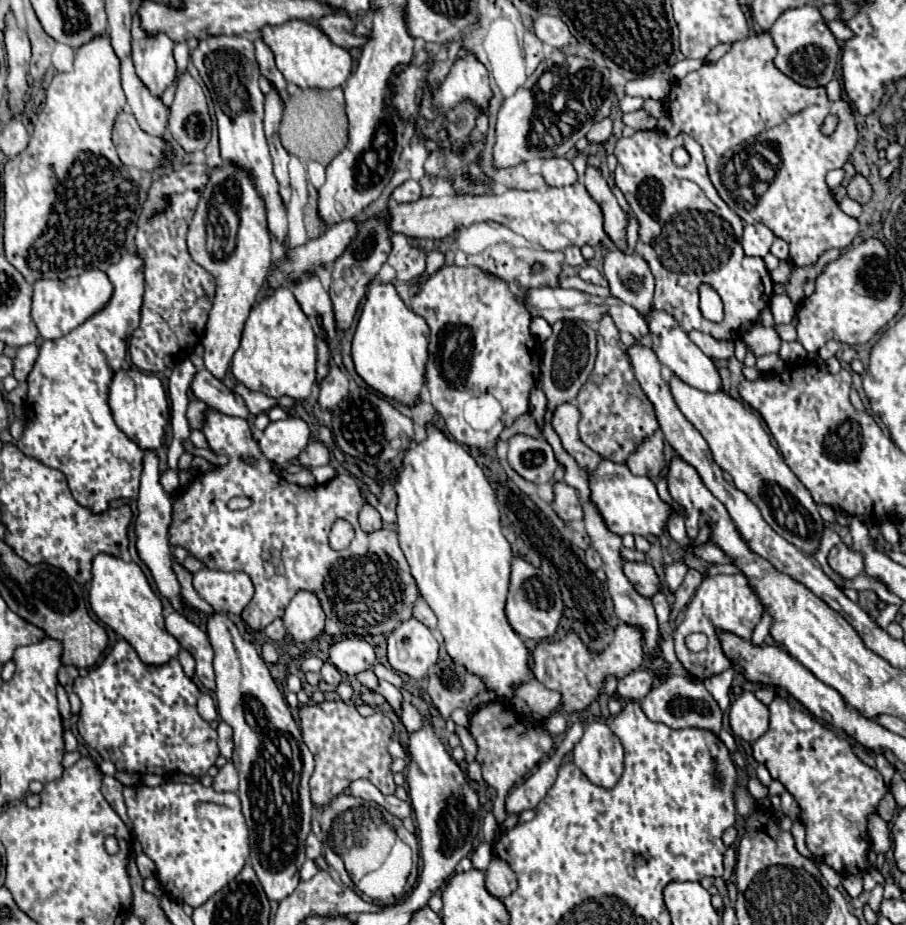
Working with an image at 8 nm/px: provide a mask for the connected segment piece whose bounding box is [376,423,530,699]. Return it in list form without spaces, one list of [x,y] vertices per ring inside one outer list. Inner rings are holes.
[[[426,423],[424,441],[412,443],[398,461],[386,463],[376,473],[376,479],[380,485],[386,485],[390,479],[390,485],[398,495],[396,525],[400,549],[410,563],[420,595],[438,617],[438,629],[444,637],[448,655],[456,663],[462,663],[468,671],[480,675],[488,689],[492,689],[500,699],[510,699],[512,685],[524,683],[530,677],[530,667],[528,649],[516,631],[512,631],[504,613],[513,554],[502,533],[495,490],[484,477],[476,459],[460,443],[448,439],[434,423]]]

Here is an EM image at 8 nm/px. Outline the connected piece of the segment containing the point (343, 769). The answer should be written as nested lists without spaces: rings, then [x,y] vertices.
[[[322,701],[314,705],[300,705],[298,725],[306,747],[314,753],[314,773],[310,777],[312,803],[316,807],[330,805],[340,793],[348,793],[348,787],[356,779],[372,781],[384,795],[392,795],[396,785],[392,779],[392,757],[388,743],[394,735],[394,723],[384,713],[362,717],[356,705],[344,701]]]

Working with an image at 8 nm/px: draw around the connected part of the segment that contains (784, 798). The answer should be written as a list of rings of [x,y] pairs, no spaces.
[[[785,790],[780,796],[780,800],[780,807],[784,815],[789,817],[793,822],[799,820],[798,815],[800,814],[800,809],[796,801],[794,801],[792,795]]]

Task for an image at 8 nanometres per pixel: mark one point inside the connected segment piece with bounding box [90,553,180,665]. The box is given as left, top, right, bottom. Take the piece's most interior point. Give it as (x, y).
(120, 595)

